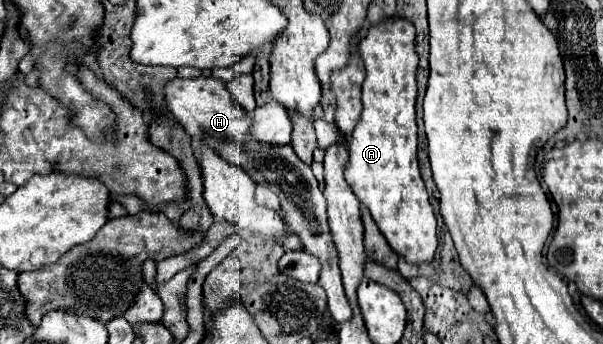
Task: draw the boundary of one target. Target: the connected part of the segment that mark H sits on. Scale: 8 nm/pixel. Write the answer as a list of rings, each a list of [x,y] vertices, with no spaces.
[[[203,75],[197,79],[177,77],[165,85],[165,97],[169,111],[193,139],[209,145],[225,161],[239,165],[239,169],[245,169],[257,185],[269,185],[269,189],[273,189],[273,193],[279,197],[285,225],[299,237],[299,241],[303,243],[303,251],[313,253],[323,265],[317,283],[327,293],[333,319],[337,323],[349,319],[353,311],[341,285],[337,249],[327,225],[327,205],[311,167],[297,157],[291,145],[261,145],[259,141],[253,141],[253,137],[249,137],[251,117],[245,113],[245,109],[241,109],[241,105],[237,105],[237,101],[233,101],[233,95],[221,79]]]

